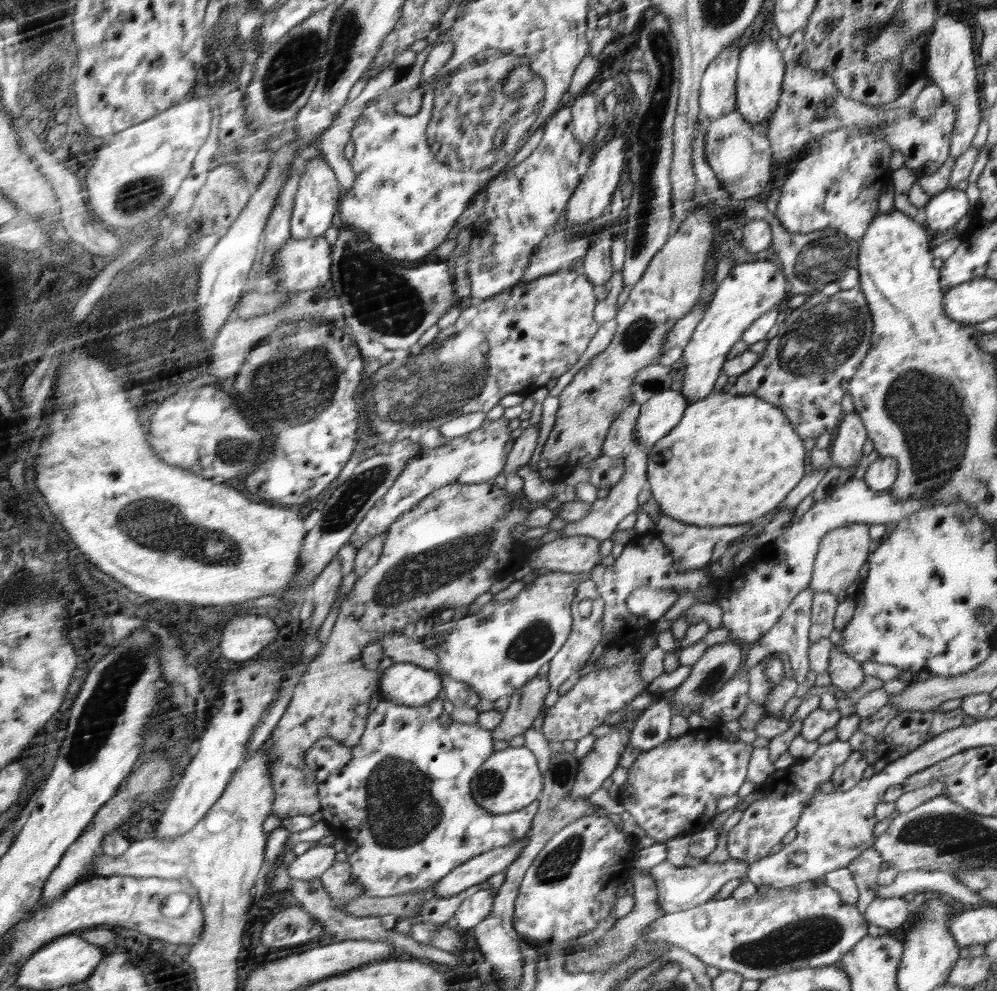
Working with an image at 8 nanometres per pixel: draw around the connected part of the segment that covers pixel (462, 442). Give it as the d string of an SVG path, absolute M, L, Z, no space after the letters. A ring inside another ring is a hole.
M501 417L496 421L485 419L483 425L464 436L450 438L444 446L438 448L422 447L411 464L406 466L400 476L396 478L393 487L386 492L382 499L374 503L374 506L364 519L358 524L356 531L348 540L356 550L371 542L372 538L386 534L396 520L418 506L422 499L426 499L432 492L447 484L480 484L494 482L494 478L500 474L506 456L515 444L512 440L511 429L506 418Z

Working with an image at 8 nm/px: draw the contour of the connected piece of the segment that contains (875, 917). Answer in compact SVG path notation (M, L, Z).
M876 897L866 909L864 918L868 924L881 926L887 930L900 928L912 915L909 901L903 897Z

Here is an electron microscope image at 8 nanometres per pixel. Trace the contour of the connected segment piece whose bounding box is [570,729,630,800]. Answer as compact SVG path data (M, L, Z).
M610 731L604 737L598 737L593 749L579 759L578 771L575 773L575 783L570 798L588 800L598 790L606 778L610 777L617 768L620 755L628 744L630 731Z

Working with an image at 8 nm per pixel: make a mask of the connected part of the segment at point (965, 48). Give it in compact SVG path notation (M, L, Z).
M949 15L940 17L930 35L928 56L930 81L940 87L946 101L956 107L956 121L952 131L949 156L958 159L972 146L972 140L980 122L978 90L976 90L976 56L974 56L970 28L964 22Z

